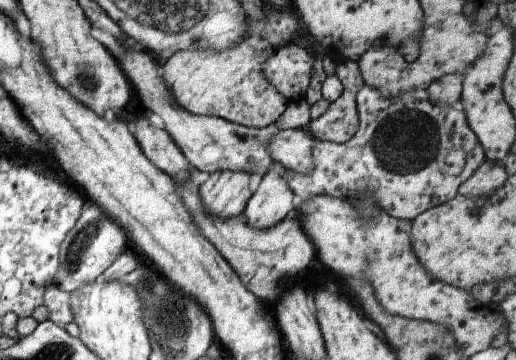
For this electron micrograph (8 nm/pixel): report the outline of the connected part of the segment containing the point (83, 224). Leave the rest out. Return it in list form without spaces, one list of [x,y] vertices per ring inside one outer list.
[[[87,203],[74,228],[67,232],[59,250],[59,267],[55,274],[56,286],[67,293],[78,292],[79,286],[96,281],[119,256],[126,251],[128,238],[98,205]]]

